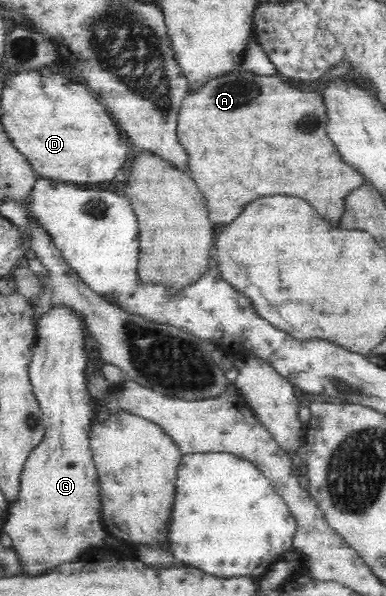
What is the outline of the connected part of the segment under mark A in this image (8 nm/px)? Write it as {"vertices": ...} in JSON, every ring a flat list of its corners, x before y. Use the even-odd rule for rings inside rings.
{"vertices":[[243,66,234,68,228,73,222,74,206,80,197,90,189,90,183,99,181,104,181,110,179,110,178,122,177,122,177,139,179,144,185,148,187,152,187,170,191,178,197,182,199,190,203,193,206,200,206,209,208,212,209,220,213,224,229,224,233,222,237,215,243,210,243,207,247,202,255,200,257,196,269,196,269,194,289,194,289,196,299,196,303,200,307,200,317,214,321,214,323,218,327,218,331,222,331,226,337,226,340,222,342,212,344,211,344,198,352,190,355,190,358,186,361,186,365,182,364,176,357,170,354,170,349,164,345,164,341,160,341,156,337,154,337,150,333,150,333,144,329,142,327,138,327,132,325,132,325,122,327,122,327,114,325,104,323,103,323,97,319,92,306,92,287,84,280,75,276,76,259,76,259,74,253,74,249,72,249,69,245,70],[301,168,307,168,307,174,301,174]]}

